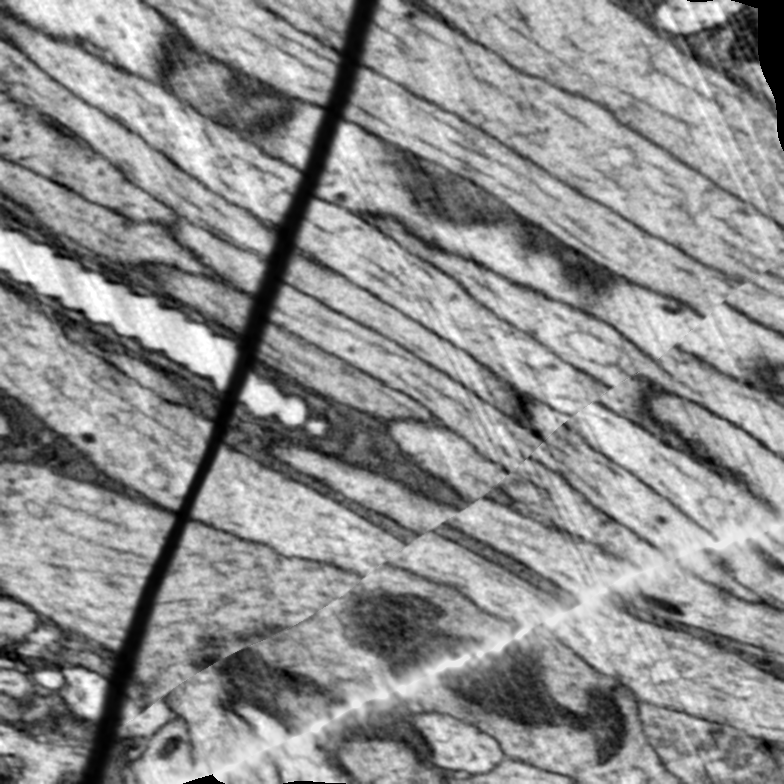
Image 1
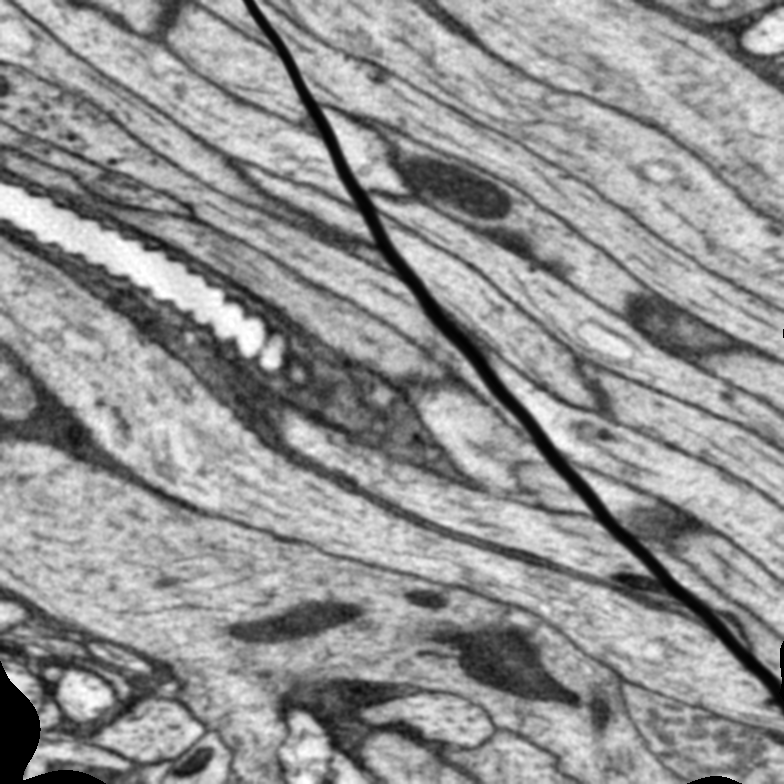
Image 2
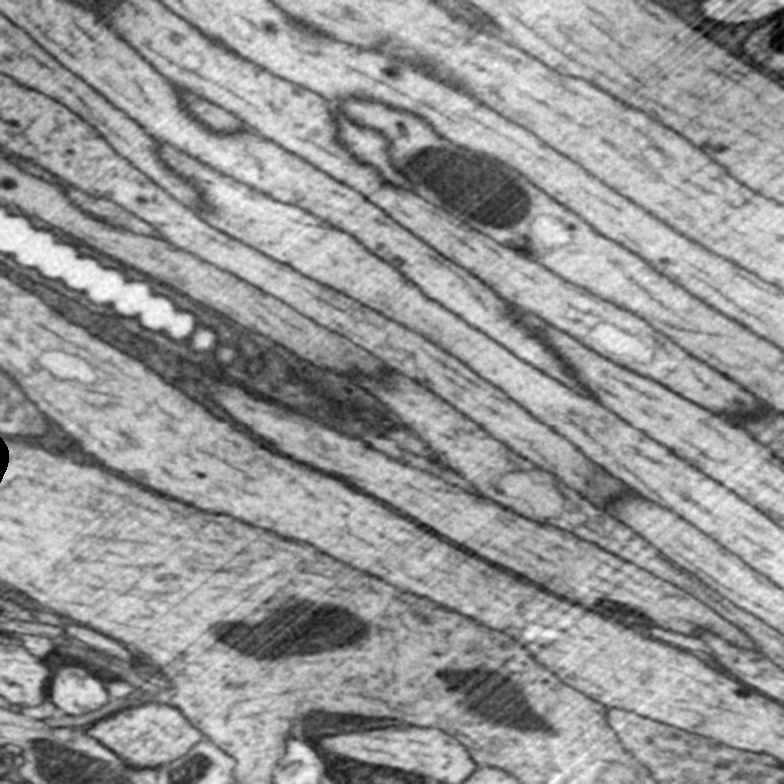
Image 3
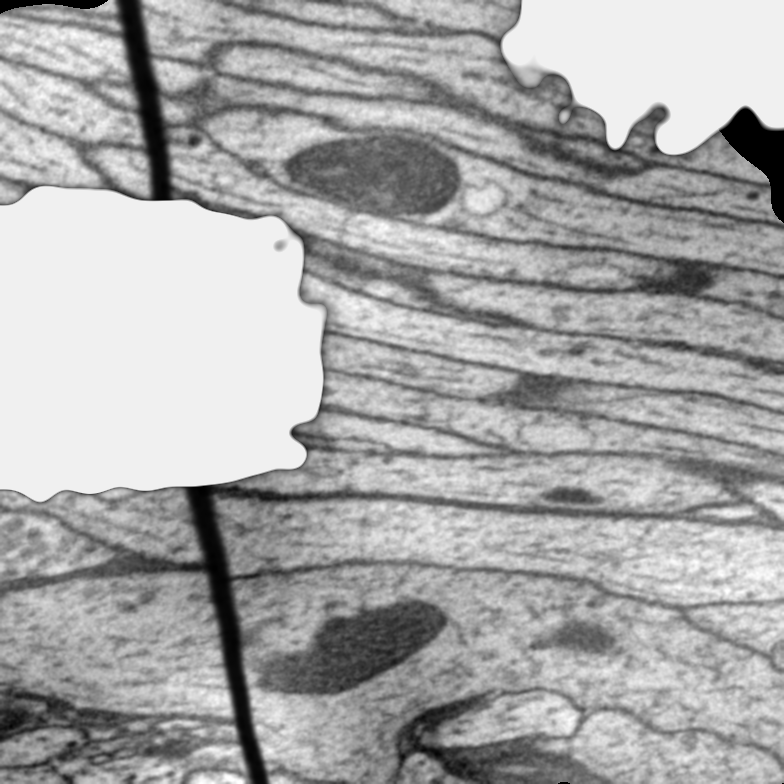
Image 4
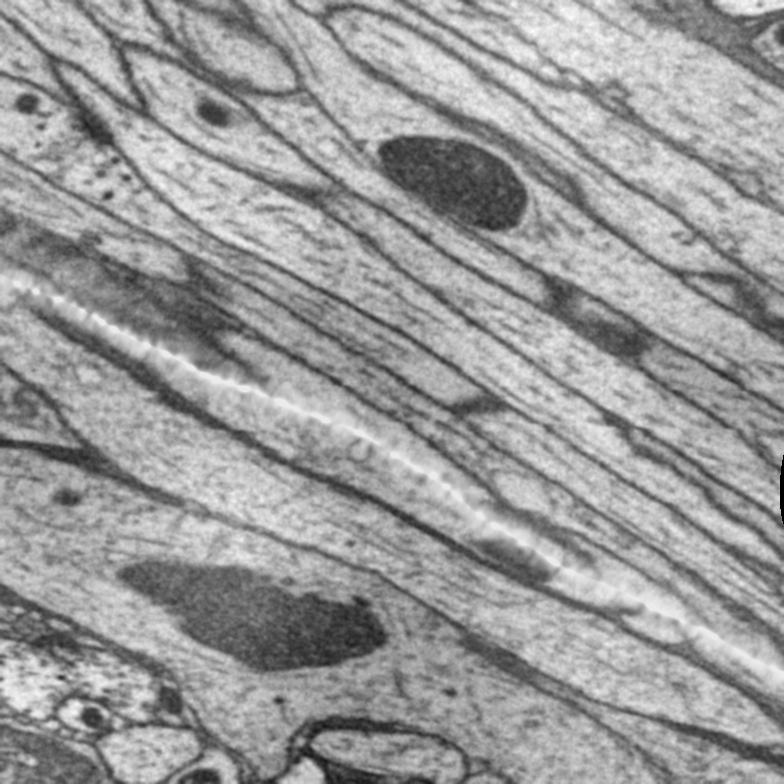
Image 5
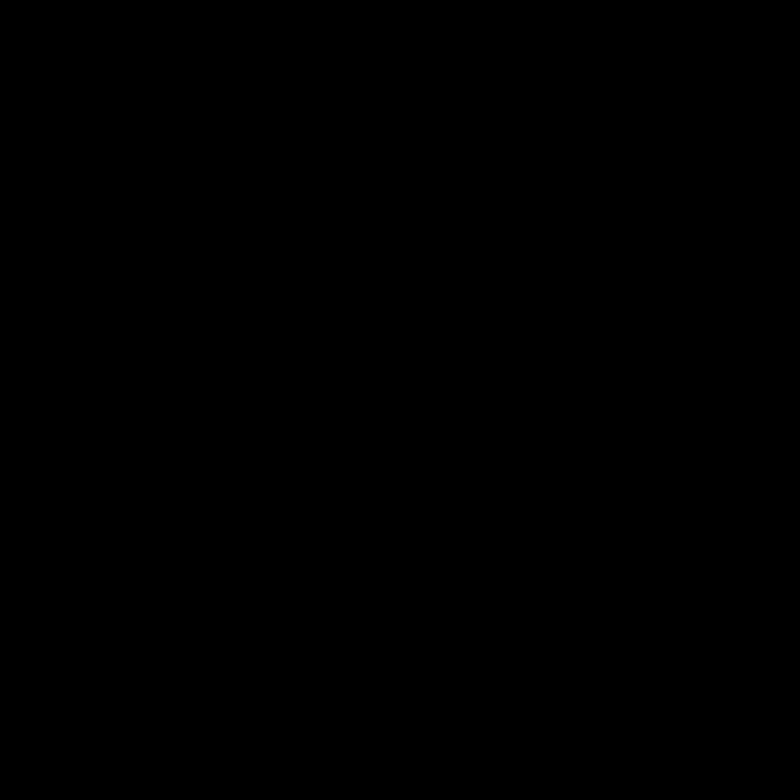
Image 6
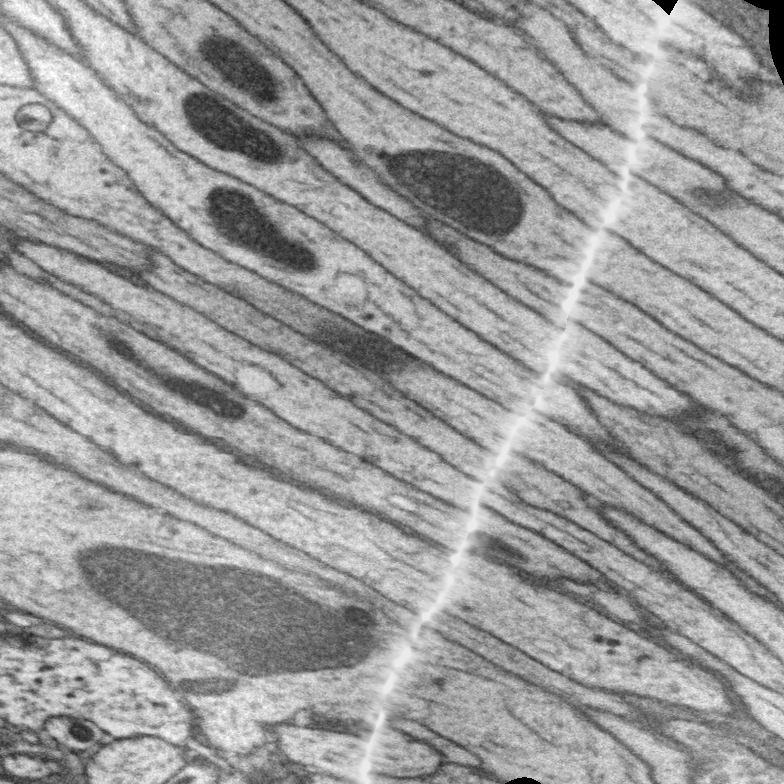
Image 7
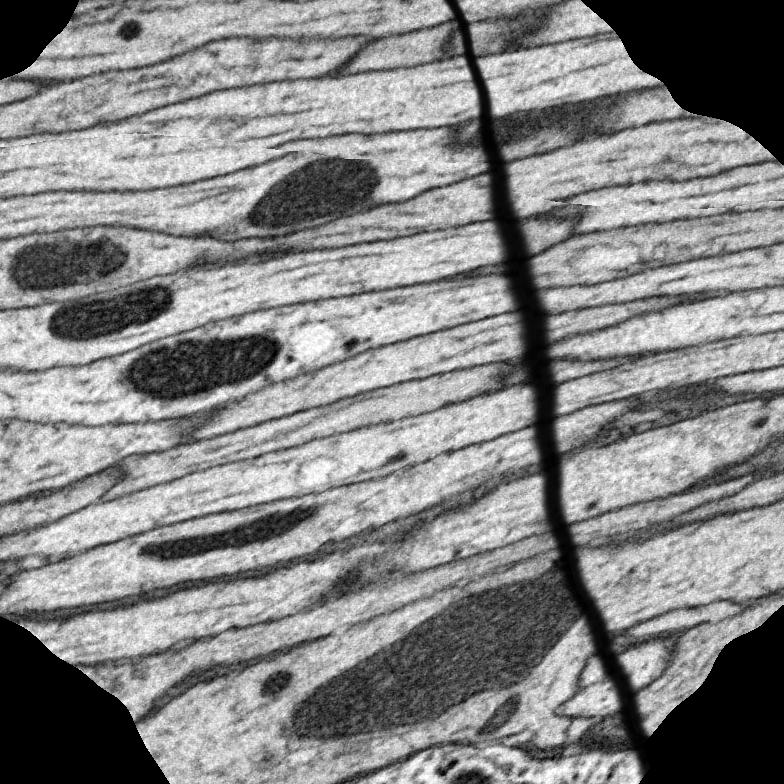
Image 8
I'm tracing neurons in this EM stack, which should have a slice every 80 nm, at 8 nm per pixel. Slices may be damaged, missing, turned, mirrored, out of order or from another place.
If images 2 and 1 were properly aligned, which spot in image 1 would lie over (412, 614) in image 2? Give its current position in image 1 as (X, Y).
(397, 624)

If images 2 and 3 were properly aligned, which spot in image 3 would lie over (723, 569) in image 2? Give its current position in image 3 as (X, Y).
(729, 580)

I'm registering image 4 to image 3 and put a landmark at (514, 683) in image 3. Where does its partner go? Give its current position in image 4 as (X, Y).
(601, 616)

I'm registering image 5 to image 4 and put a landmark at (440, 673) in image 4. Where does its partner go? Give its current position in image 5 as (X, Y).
(359, 687)

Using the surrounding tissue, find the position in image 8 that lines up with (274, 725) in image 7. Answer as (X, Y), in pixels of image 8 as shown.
(578, 698)

